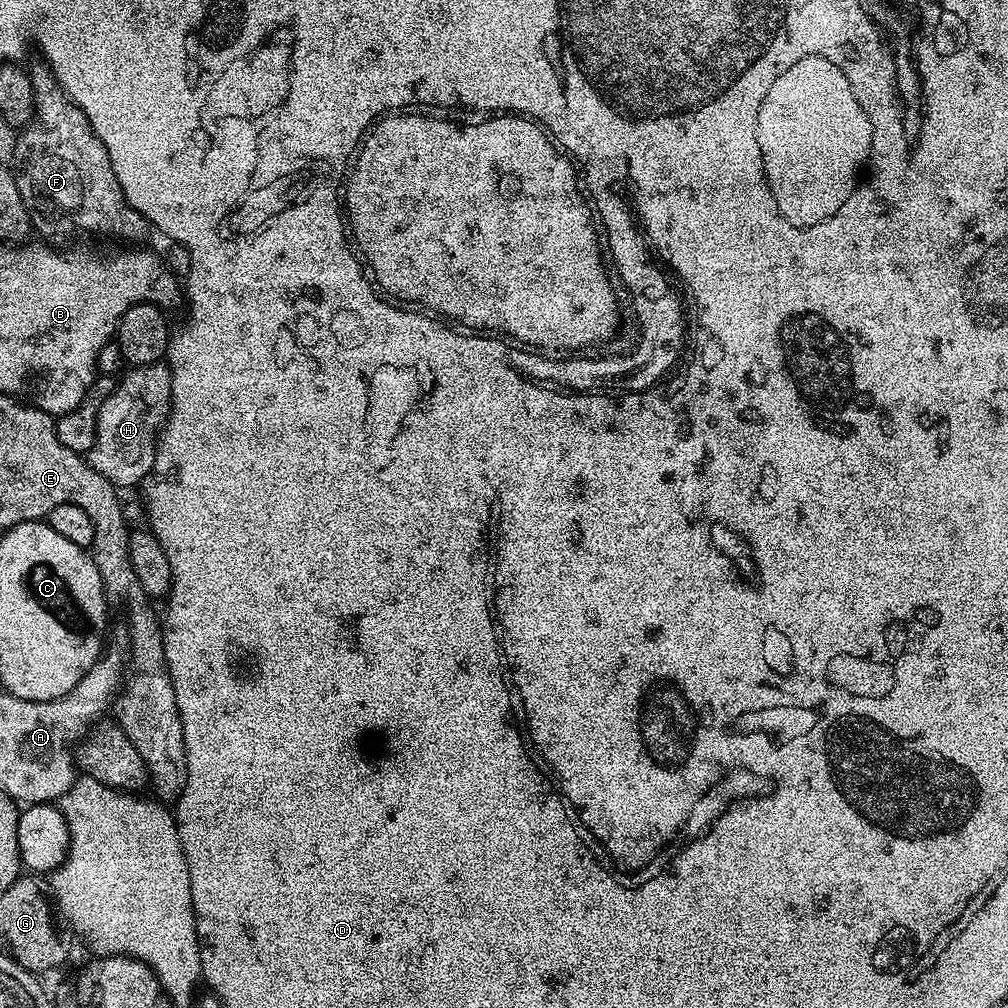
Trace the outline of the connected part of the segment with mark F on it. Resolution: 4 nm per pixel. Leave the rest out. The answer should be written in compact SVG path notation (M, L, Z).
M43 62L30 68L34 86L36 114L14 140L14 175L16 185L22 194L24 204L32 211L32 223L37 233L41 232L53 245L60 246L63 240L71 238L75 232L97 232L100 236L117 236L120 240L140 240L150 225L144 215L128 205L128 199L118 186L114 166L106 146L94 134L84 111L64 92L64 87L56 80L52 69Z

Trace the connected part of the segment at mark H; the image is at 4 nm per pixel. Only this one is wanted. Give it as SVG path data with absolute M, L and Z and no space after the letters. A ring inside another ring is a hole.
M167 363L145 364L133 367L128 371L123 373L124 381L121 379L117 383L116 389L102 402L100 413L96 416L94 446L86 453L86 459L92 468L98 470L98 474L102 474L102 478L106 478L120 490L132 488L136 483L139 485L152 475L158 430L163 429L172 403L172 369L168 367Z

